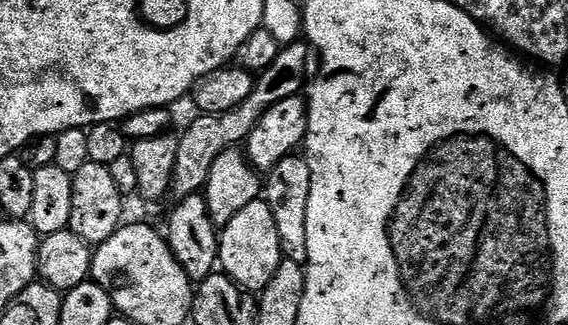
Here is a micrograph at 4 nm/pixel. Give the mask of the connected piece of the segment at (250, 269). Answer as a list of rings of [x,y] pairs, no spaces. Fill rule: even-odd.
[[[264,199],[248,203],[244,211],[232,215],[232,223],[221,226],[218,238],[218,265],[221,272],[251,294],[261,294],[272,283],[283,260],[280,235],[276,235],[276,219]]]

